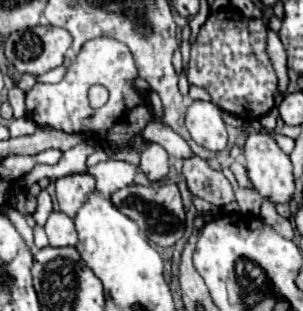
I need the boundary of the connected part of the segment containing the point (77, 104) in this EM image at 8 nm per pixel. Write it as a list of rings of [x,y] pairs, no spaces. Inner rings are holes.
[[[105,37],[91,39],[83,45],[77,59],[69,65],[69,71],[63,77],[63,81],[55,85],[35,83],[33,89],[27,91],[27,115],[33,117],[37,125],[47,125],[53,129],[61,129],[65,133],[109,129],[109,133],[91,133],[91,135],[103,137],[105,145],[133,143],[137,149],[141,149],[143,145],[141,131],[151,119],[155,119],[155,115],[149,109],[145,95],[141,95],[131,85],[135,77],[137,77],[137,69],[127,45],[115,39],[105,39]],[[95,67],[109,67],[109,73],[99,71]],[[95,83],[105,85],[109,89],[109,101],[99,109],[93,109],[87,99],[87,89]]]

